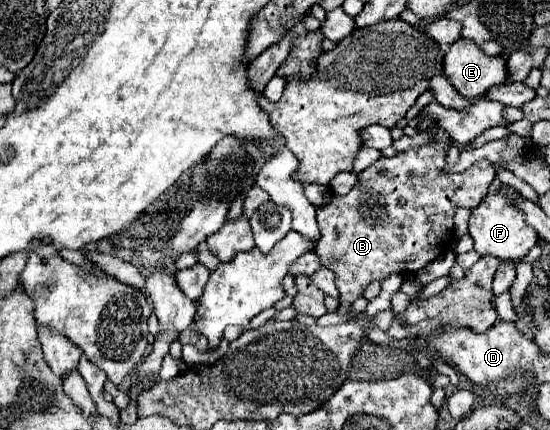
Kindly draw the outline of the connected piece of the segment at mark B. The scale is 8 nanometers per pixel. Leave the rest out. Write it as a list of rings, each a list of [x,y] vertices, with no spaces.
[[[439,131],[431,133],[435,143],[397,153],[391,159],[377,159],[357,175],[357,183],[347,195],[333,197],[327,205],[317,207],[317,223],[323,237],[319,239],[315,253],[319,255],[321,263],[327,263],[327,267],[337,277],[337,289],[341,293],[339,313],[349,313],[349,305],[363,295],[371,281],[383,281],[391,273],[419,271],[449,251],[453,241],[453,209],[475,209],[487,195],[487,189],[495,179],[493,165],[485,159],[463,173],[443,173],[441,167],[445,165],[445,153],[451,147],[451,139],[447,139],[447,135],[439,135]]]

